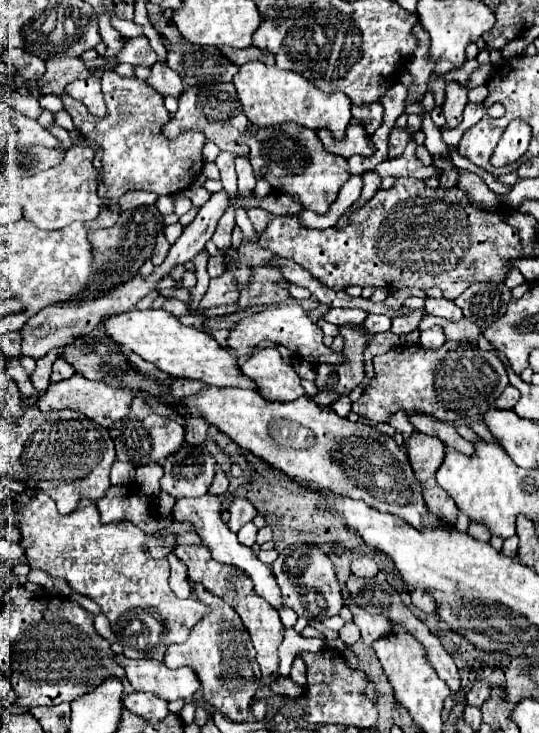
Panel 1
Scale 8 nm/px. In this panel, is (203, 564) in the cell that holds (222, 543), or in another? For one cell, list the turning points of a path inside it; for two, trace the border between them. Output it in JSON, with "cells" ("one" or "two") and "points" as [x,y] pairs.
{"cells":"two","points":[[196,532],[201,538],[201,543],[204,543],[204,546],[210,551],[212,558],[217,563],[237,569]]}

